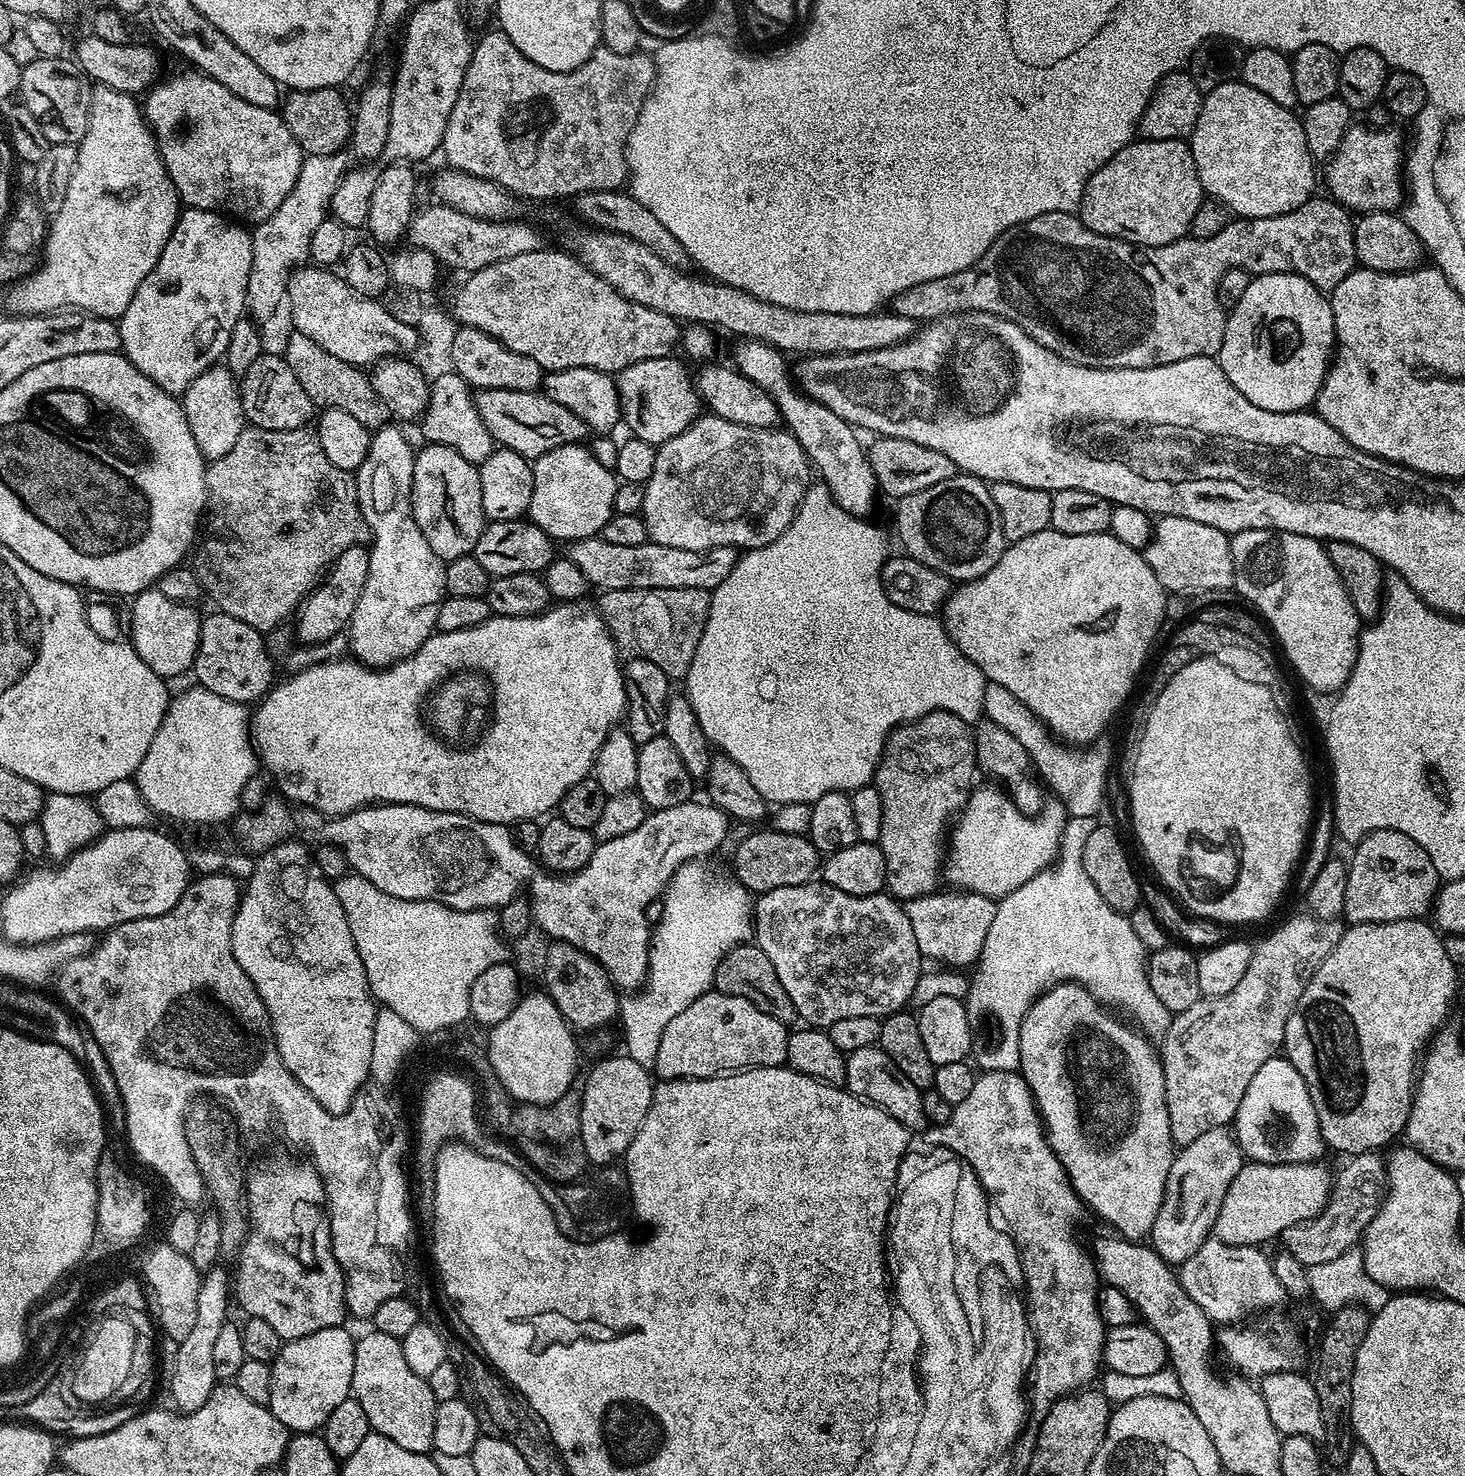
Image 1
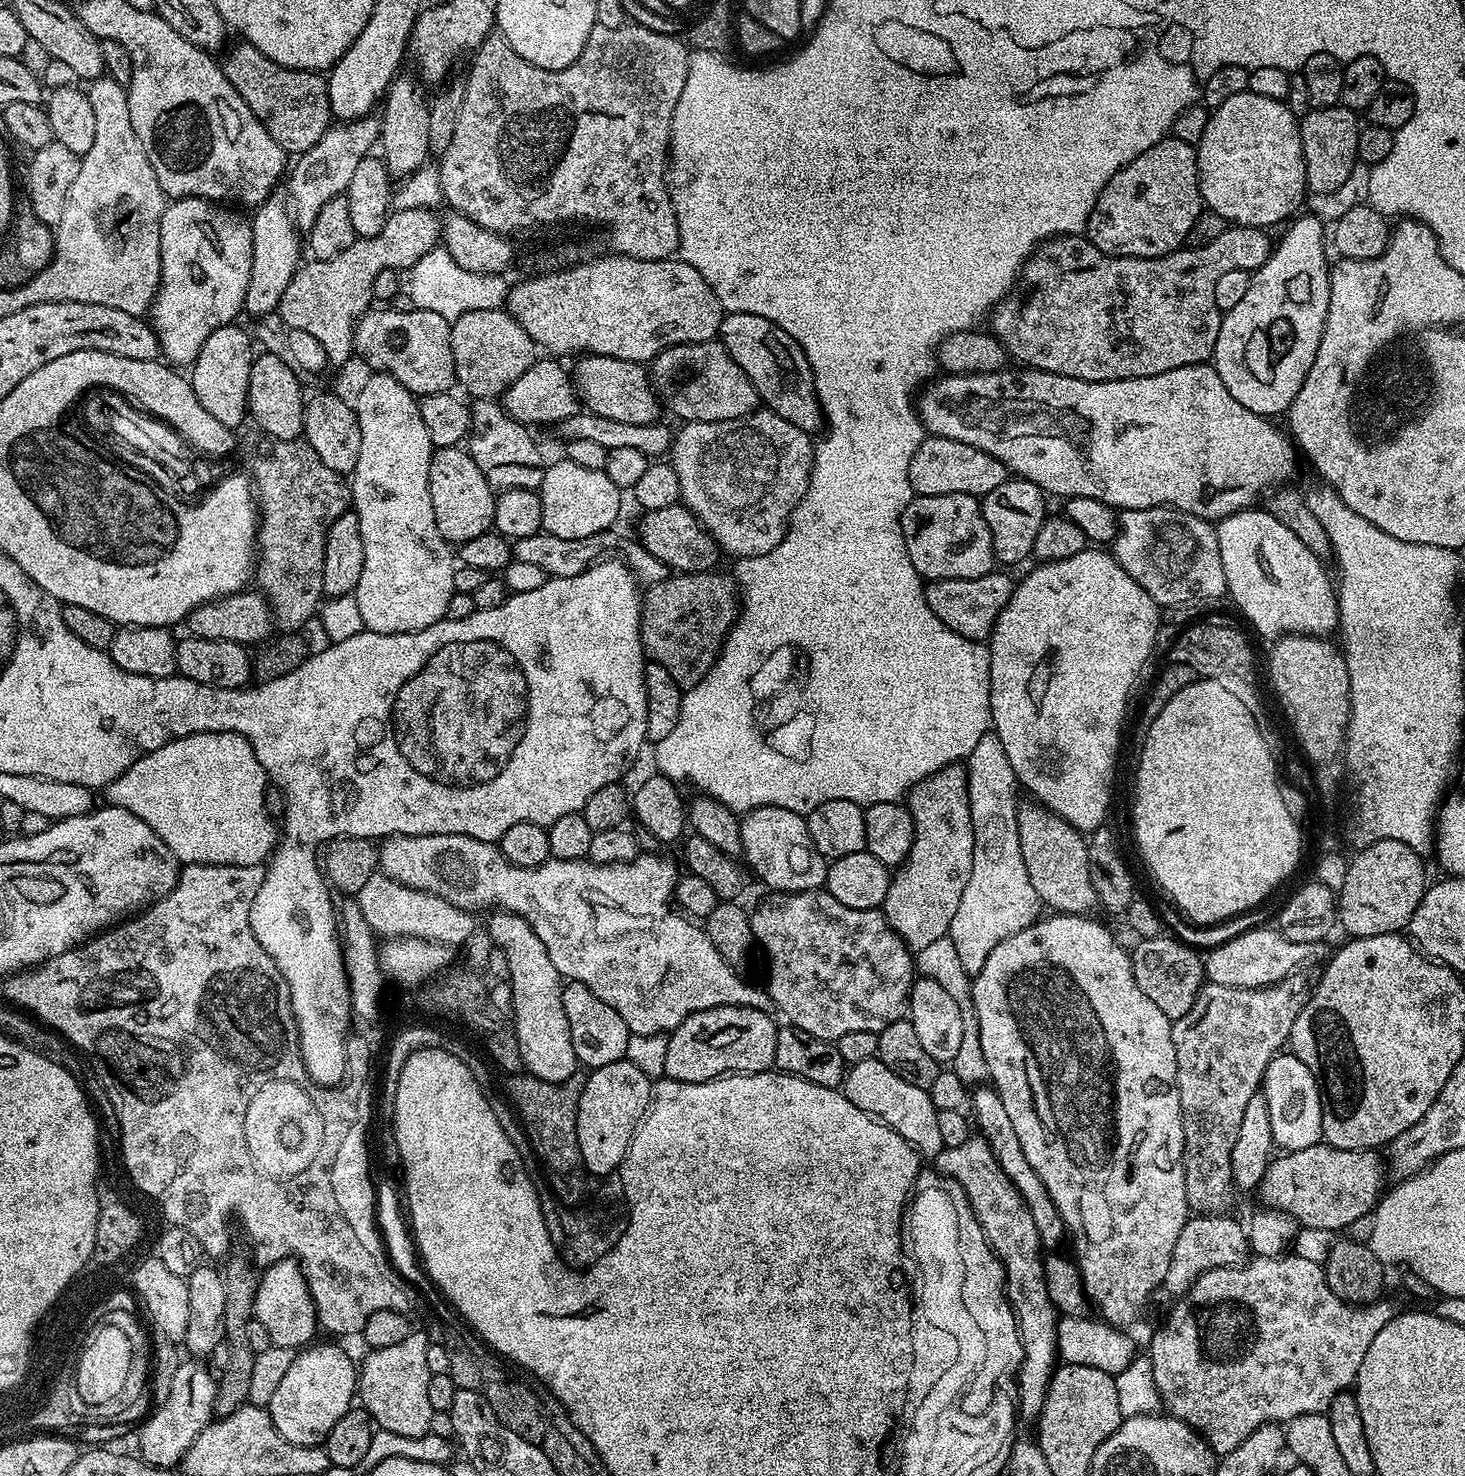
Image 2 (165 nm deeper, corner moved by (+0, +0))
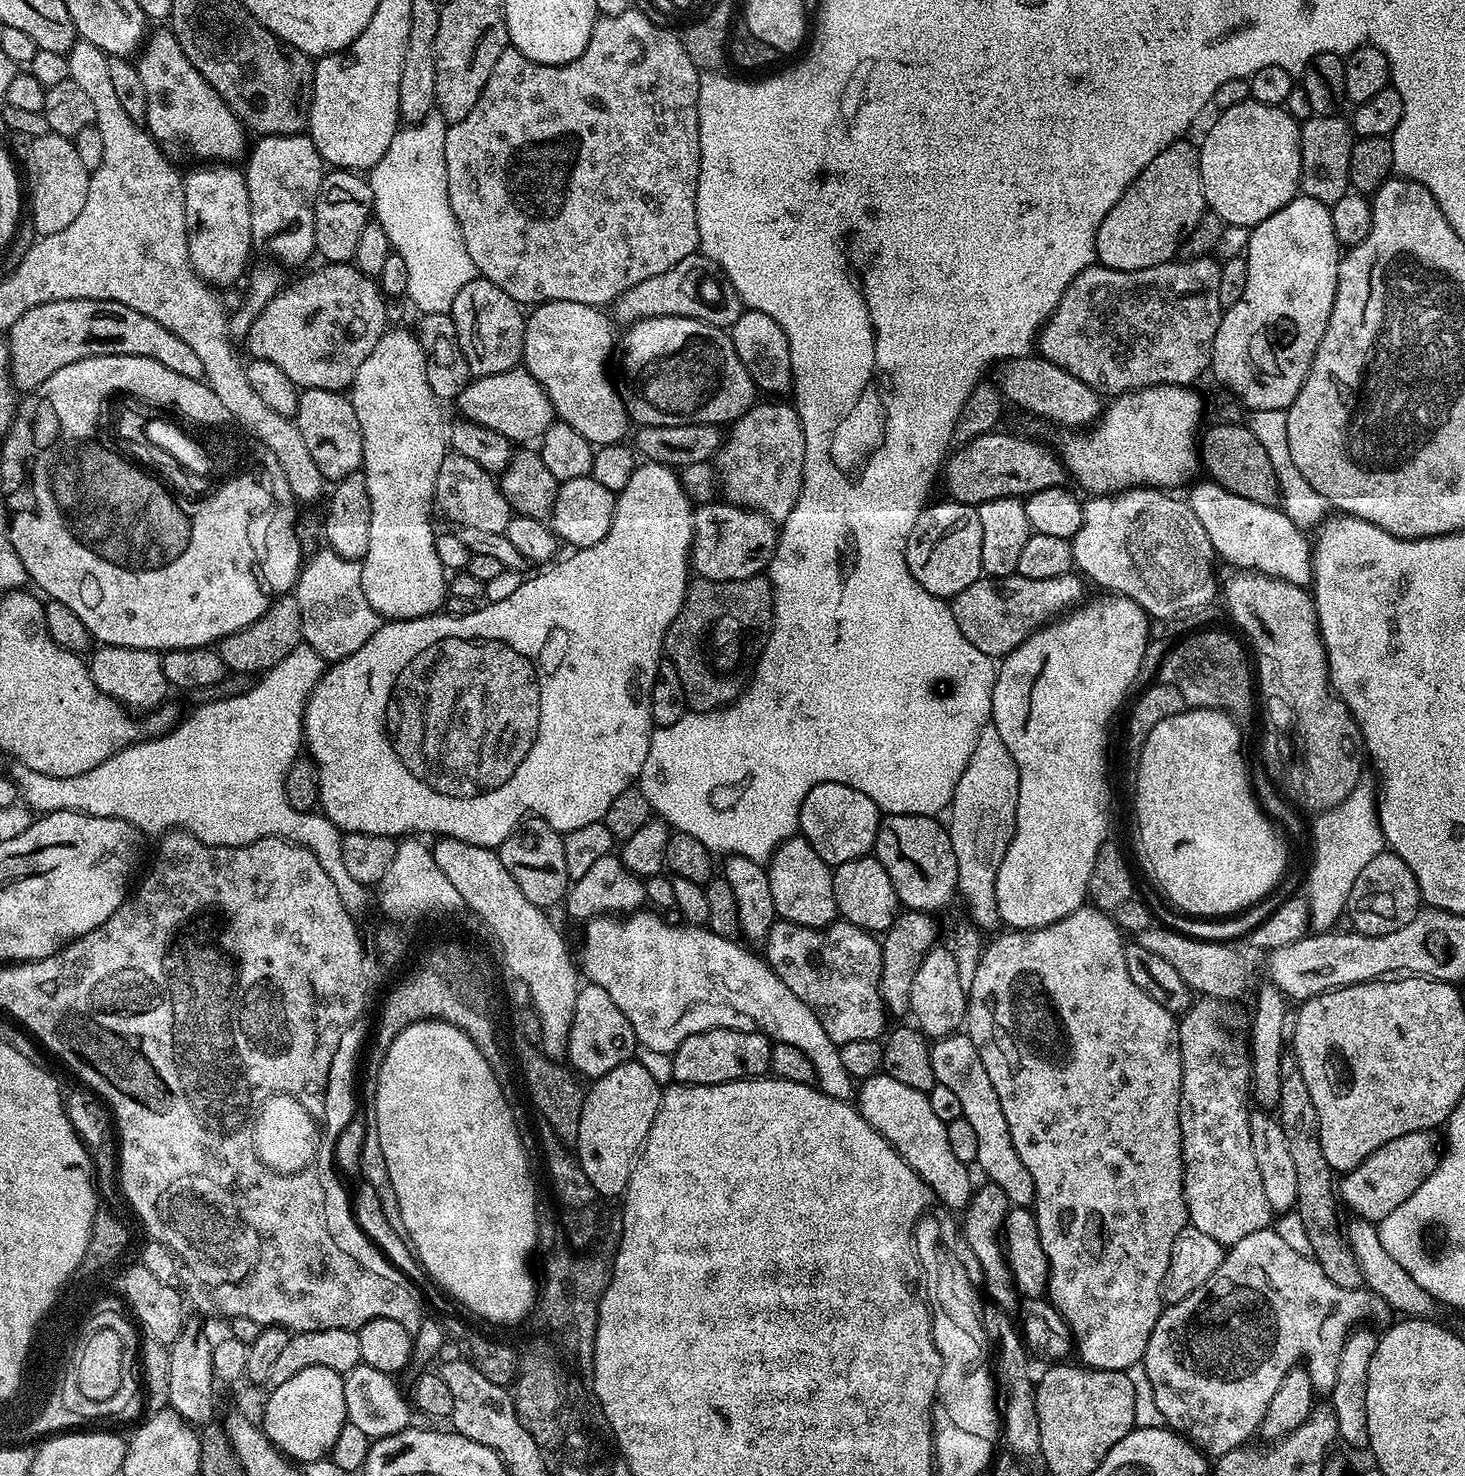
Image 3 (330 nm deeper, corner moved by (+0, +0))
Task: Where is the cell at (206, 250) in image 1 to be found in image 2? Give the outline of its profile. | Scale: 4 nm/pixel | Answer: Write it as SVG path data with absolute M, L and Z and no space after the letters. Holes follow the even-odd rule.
M187 196L184 200L173 199L165 207L160 223L160 288L156 291L156 298L152 301L150 309L150 323L160 343L160 351L163 359L172 366L191 365L198 358L198 350L202 350L202 342L214 334L216 328L221 328L233 323L236 315L241 315L246 298L246 286L250 282L250 262L252 261L252 225L247 219L239 216L239 211L228 206L217 206L211 200L200 200L196 196Z

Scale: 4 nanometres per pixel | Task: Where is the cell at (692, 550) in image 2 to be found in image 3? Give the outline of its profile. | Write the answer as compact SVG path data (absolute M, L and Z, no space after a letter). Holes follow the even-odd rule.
M727 502L701 504L692 513L691 571L705 580L745 580L751 576L759 576L767 573L768 563L776 555L777 539L777 521L770 519L769 516Z

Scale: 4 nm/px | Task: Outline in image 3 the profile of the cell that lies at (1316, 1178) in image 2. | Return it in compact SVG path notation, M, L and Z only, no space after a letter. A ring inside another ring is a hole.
M1432 1130L1411 1132L1402 1138L1394 1138L1394 1142L1386 1142L1366 1162L1362 1162L1354 1170L1343 1173L1338 1180L1338 1196L1353 1208L1355 1215L1361 1220L1379 1222L1386 1214L1398 1210L1430 1174L1434 1174L1440 1162L1441 1153L1436 1152L1436 1135Z

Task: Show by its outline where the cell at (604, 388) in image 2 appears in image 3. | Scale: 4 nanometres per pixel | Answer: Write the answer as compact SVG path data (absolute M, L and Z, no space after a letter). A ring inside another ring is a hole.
M565 300L535 305L527 313L522 342L522 367L546 390L559 423L578 430L593 446L621 443L630 432L624 397L608 377L613 321L604 312L594 304Z

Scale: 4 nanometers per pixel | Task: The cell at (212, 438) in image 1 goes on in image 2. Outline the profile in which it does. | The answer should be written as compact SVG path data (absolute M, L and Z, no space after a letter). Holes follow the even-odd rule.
M233 322L216 328L206 342L202 342L202 350L198 350L198 358L190 365L190 379L194 394L198 394L198 402L222 426L233 430L239 429L239 424L246 420L248 410L248 387L250 386L250 370L254 359L254 340L246 327L239 328L239 323Z

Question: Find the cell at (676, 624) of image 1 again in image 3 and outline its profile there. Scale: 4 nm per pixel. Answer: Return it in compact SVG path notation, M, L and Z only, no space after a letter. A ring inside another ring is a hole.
M767 575L751 576L745 580L705 580L696 578L689 583L688 593L678 618L666 630L664 651L667 663L678 670L686 690L686 702L693 712L712 712L740 697L748 687L756 666L756 657L764 649L768 632L772 628L772 584Z

